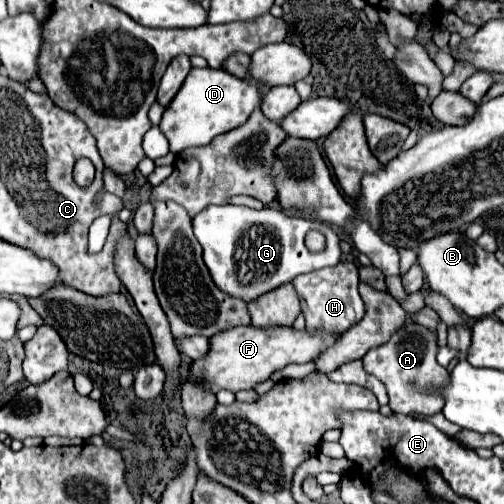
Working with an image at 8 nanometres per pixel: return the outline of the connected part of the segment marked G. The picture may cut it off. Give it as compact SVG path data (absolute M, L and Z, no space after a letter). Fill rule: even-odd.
M206 206L202 212L198 212L192 218L192 226L194 226L194 234L204 250L204 264L210 270L210 276L214 280L214 284L218 284L218 288L234 298L244 300L246 304L250 304L252 300L256 300L258 296L292 282L298 274L304 272L312 272L324 266L336 266L342 258L342 250L340 250L340 236L332 230L330 224L320 222L320 220L308 220L302 216L288 216L280 210L274 208L262 208L262 210L252 210L246 206ZM308 230L318 230L326 236L326 248L322 252L310 252L304 244L304 238L308 234Z

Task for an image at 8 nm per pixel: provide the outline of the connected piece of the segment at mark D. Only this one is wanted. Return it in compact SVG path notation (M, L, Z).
M192 68L186 84L178 90L178 96L174 96L160 120L160 130L170 142L170 152L180 154L190 146L206 146L214 136L244 124L254 112L254 106L260 104L258 92L260 88L256 84L230 76L222 68Z

